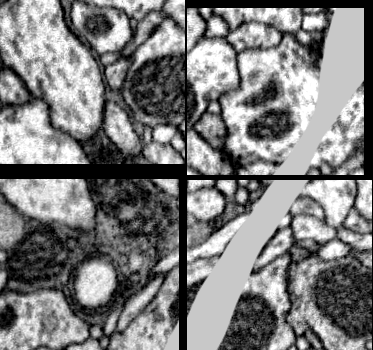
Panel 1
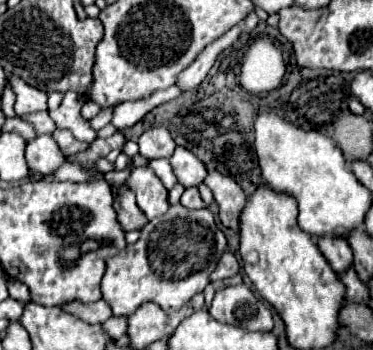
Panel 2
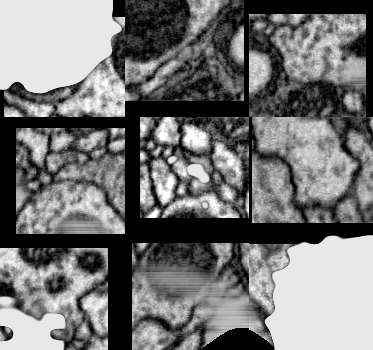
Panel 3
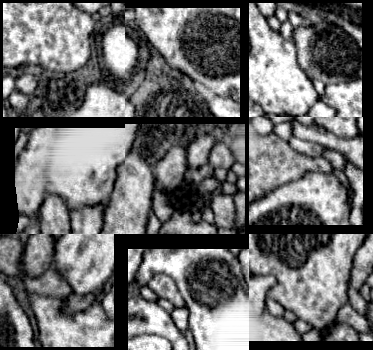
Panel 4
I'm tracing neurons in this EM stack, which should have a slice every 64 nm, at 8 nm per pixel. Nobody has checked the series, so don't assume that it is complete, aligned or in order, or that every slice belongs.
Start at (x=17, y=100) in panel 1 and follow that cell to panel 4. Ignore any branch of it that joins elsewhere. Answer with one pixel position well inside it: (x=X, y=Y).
(x=86, y=224)

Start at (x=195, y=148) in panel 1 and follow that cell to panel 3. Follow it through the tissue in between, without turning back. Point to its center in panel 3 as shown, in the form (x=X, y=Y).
(x=164, y=181)

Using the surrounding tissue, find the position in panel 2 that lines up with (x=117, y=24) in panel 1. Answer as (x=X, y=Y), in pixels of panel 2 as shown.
(x=225, y=311)

